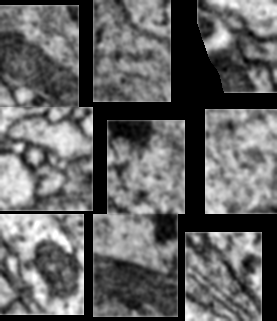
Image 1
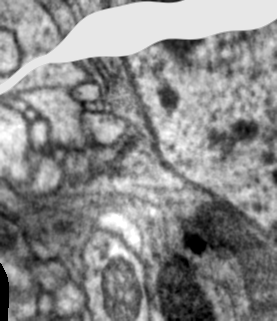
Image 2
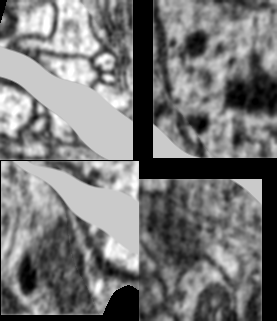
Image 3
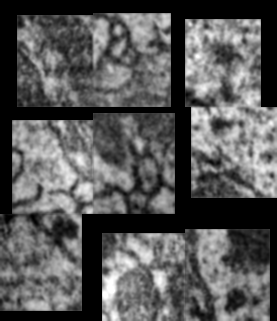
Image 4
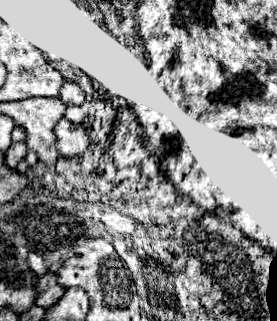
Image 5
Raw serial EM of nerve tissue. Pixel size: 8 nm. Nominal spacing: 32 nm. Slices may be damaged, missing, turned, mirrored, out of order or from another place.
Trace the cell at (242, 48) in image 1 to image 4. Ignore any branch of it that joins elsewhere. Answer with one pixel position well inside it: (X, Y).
(149, 176)

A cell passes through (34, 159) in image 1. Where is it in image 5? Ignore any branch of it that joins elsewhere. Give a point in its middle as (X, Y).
(17, 152)

